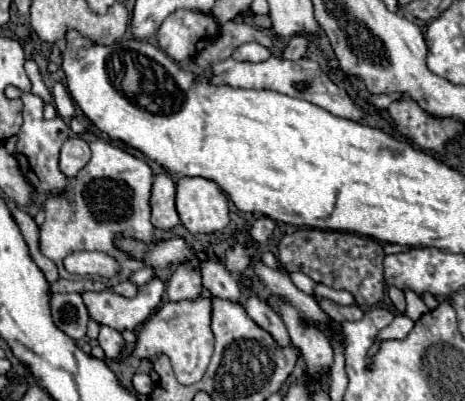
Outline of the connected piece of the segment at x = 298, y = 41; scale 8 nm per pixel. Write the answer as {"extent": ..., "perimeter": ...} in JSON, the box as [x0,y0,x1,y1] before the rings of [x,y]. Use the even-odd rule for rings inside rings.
{"extent":[283,35,309,61],"perimeter":[[[295,35],[295,37],[291,37],[287,49],[283,51],[283,57],[291,59],[291,61],[297,61],[297,59],[301,59],[305,55],[307,45],[309,45],[309,37],[307,35]]]}

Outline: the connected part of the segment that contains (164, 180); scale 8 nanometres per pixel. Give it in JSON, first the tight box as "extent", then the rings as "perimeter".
{"extent":[151,173,179,229],"perimeter":[[[167,173],[155,175],[151,189],[151,223],[157,229],[173,229],[179,223],[175,209],[175,181]]]}

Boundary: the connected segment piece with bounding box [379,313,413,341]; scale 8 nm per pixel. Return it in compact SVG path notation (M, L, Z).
M399 313L399 315L381 331L379 341L385 341L385 339L403 339L411 329L413 329L413 321L411 321L407 315Z

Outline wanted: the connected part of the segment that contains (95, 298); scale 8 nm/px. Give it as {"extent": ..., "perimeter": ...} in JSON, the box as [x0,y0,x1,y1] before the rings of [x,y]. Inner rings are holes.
{"extent":[83,277,165,331],"perimeter":[[[153,277],[145,285],[137,287],[137,295],[131,299],[109,291],[85,291],[83,299],[89,309],[89,315],[97,323],[109,325],[117,331],[135,331],[137,325],[143,323],[151,315],[151,311],[161,303],[163,291],[165,283],[159,277]]]}

